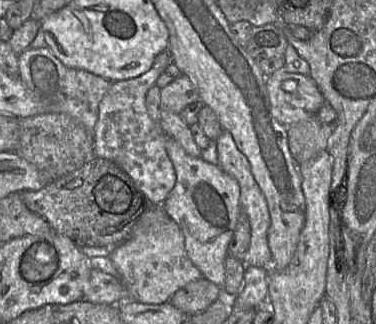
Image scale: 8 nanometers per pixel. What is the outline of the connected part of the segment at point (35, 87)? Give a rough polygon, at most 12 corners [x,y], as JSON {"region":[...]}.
{"region":[[48,46],[18,55],[19,78],[93,133],[112,82]]}

